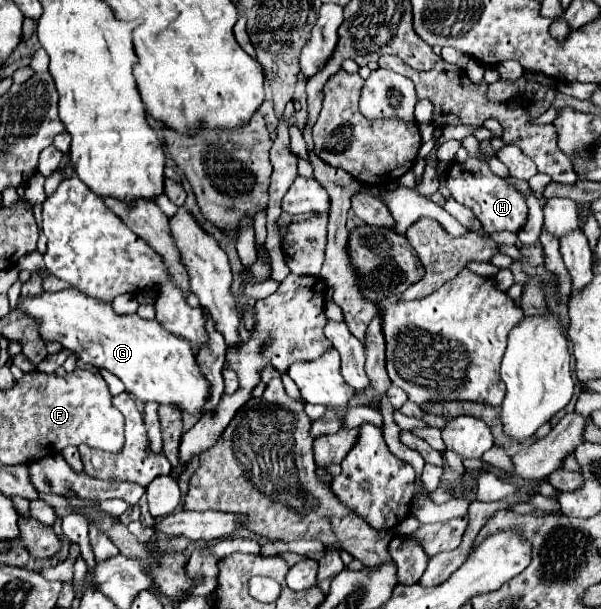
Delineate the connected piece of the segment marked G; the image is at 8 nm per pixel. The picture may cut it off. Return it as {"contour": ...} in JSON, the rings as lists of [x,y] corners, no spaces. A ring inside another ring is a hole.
{"contour":[[[65,288],[57,292],[41,292],[39,296],[21,296],[17,310],[39,322],[39,334],[45,342],[59,342],[63,348],[79,354],[85,364],[105,368],[115,374],[127,388],[143,402],[155,400],[159,404],[177,404],[183,412],[199,412],[209,396],[209,382],[201,376],[193,348],[187,340],[167,332],[157,320],[143,320],[137,314],[117,314],[111,302],[103,302],[87,296],[77,288]]]}

